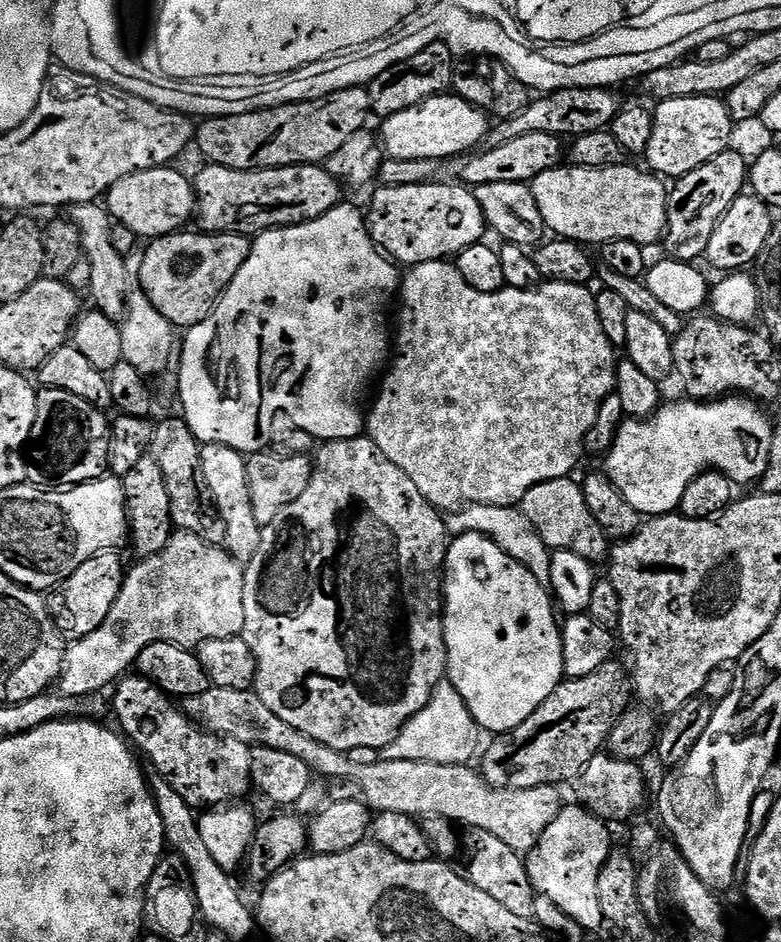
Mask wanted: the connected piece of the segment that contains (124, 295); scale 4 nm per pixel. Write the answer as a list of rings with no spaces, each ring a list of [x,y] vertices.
[[[99,203],[73,205],[69,211],[69,219],[80,232],[81,249],[85,259],[91,264],[91,286],[89,295],[95,304],[95,311],[106,314],[106,318],[120,322],[128,310],[128,268],[125,257],[118,254],[113,244],[113,220],[107,209]]]

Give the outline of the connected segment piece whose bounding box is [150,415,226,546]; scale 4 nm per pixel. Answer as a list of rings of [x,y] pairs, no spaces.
[[[179,415],[157,423],[152,429],[152,447],[150,455],[162,466],[166,477],[166,490],[170,493],[170,514],[173,525],[181,532],[189,532],[202,538],[208,544],[223,545],[226,538],[226,526],[216,509],[212,495],[208,493],[206,482],[202,478],[202,445],[190,426]]]

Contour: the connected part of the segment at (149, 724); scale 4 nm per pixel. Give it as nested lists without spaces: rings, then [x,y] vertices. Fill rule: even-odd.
[[[128,674],[123,677],[115,685],[114,691],[116,693],[113,694],[112,700],[110,696],[110,708],[116,711],[116,720],[120,723],[119,731],[123,733],[125,737],[130,741],[131,747],[135,749],[137,753],[141,757],[142,755],[145,756],[146,759],[152,763],[152,772],[155,773],[157,776],[161,776],[162,778],[166,778],[166,782],[170,782],[171,788],[174,789],[174,794],[178,794],[178,798],[182,798],[182,802],[186,802],[189,804],[192,809],[196,810],[199,809],[200,800],[204,804],[204,806],[228,806],[231,805],[233,802],[240,802],[244,795],[247,794],[248,788],[249,792],[250,789],[253,787],[252,782],[252,771],[250,770],[250,758],[252,757],[252,748],[249,747],[247,744],[243,744],[242,742],[238,742],[238,738],[230,738],[229,736],[217,736],[214,732],[206,732],[203,728],[200,727],[199,724],[194,724],[192,720],[181,710],[179,707],[176,708],[173,701],[170,699],[167,692],[164,692],[158,685],[154,682],[150,682],[145,678],[145,676],[141,676],[139,674]]]

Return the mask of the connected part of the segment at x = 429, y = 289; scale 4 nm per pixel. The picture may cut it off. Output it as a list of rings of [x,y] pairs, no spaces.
[[[435,260],[434,262],[426,262],[425,264],[417,264],[407,269],[406,275],[403,277],[400,290],[398,293],[398,304],[400,300],[400,329],[394,332],[394,355],[390,360],[390,367],[387,369],[386,375],[383,377],[384,385],[380,388],[380,393],[376,396],[376,401],[371,401],[370,411],[366,416],[366,432],[367,435],[378,446],[378,450],[382,450],[382,454],[386,454],[386,458],[390,458],[390,462],[394,462],[394,466],[398,466],[398,470],[402,470],[402,474],[406,474],[406,478],[410,478],[410,482],[414,482],[414,486],[418,486],[418,490],[422,490],[422,494],[437,510],[459,510],[470,504],[481,504],[482,506],[498,506],[499,508],[510,508],[519,505],[523,500],[526,490],[534,490],[534,486],[538,486],[538,482],[550,482],[557,480],[563,476],[571,477],[572,471],[576,468],[580,456],[585,455],[584,439],[586,434],[590,434],[590,426],[594,426],[594,418],[598,418],[598,410],[602,406],[602,402],[616,390],[616,366],[618,363],[617,349],[606,338],[606,334],[602,334],[602,322],[598,322],[598,310],[596,309],[596,297],[583,284],[553,284],[551,282],[541,283],[534,288],[509,288],[505,287],[500,292],[483,292],[482,290],[474,290],[474,286],[470,286],[470,282],[466,282],[466,278],[462,278],[462,274],[457,270],[455,263],[448,260]]]

